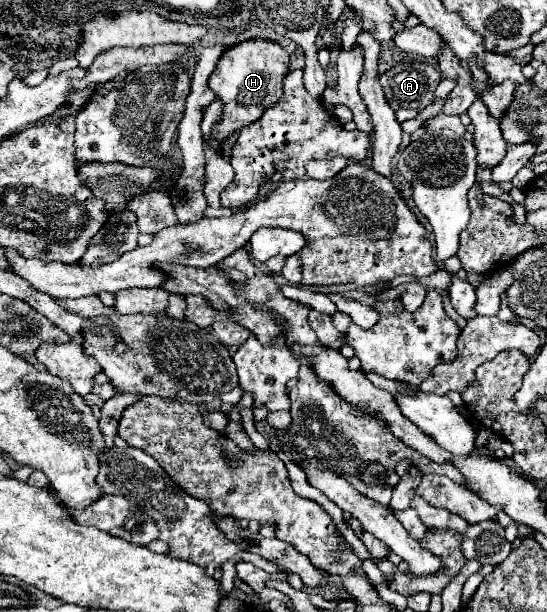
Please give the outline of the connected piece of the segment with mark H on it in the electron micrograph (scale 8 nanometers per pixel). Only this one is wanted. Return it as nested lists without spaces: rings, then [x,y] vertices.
[[[246,40],[228,48],[210,74],[208,86],[222,102],[222,116],[212,128],[212,136],[206,144],[212,150],[220,150],[226,138],[244,126],[254,124],[266,108],[270,108],[282,96],[282,78],[288,72],[288,52],[268,40]]]

